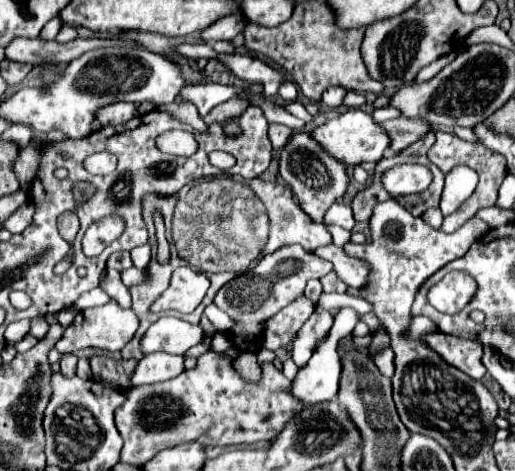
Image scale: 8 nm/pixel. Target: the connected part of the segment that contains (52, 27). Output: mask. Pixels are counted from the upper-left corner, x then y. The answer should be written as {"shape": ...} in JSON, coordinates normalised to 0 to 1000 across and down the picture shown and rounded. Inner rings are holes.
{"shape":[[[107,36],[107,40],[99,40],[87,57],[83,57],[83,66],[80,66],[80,83],[95,83],[95,87],[103,87],[107,83],[107,74],[115,70],[115,62],[118,62],[118,40],[115,36]]]}

